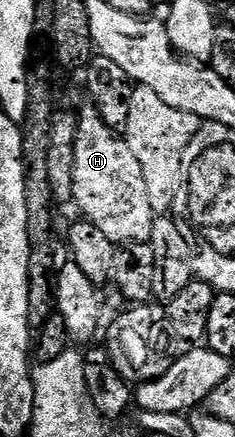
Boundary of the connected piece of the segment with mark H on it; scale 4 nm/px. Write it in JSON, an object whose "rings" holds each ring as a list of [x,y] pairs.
{"rings":[[[85,106],[79,112],[77,121],[77,137],[75,138],[75,186],[72,203],[81,207],[80,215],[91,221],[111,242],[118,246],[123,244],[144,244],[151,238],[151,226],[155,213],[151,210],[151,202],[147,199],[147,182],[143,182],[143,166],[139,166],[131,146],[114,129],[99,118],[92,106]]]}

